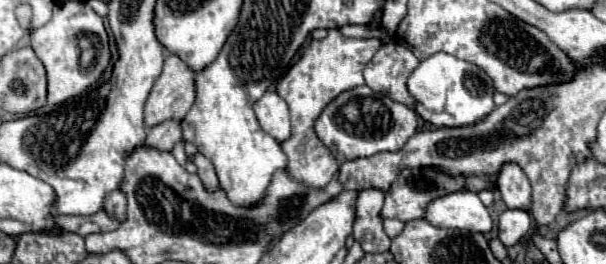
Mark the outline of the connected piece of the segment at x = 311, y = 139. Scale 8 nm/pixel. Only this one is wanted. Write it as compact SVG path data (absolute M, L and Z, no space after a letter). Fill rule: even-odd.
M329 29L327 37L321 41L311 41L297 63L285 73L277 83L277 93L283 97L291 111L291 137L281 143L283 153L287 155L287 173L293 181L303 183L313 189L323 189L333 179L339 169L339 161L333 153L321 143L313 125L321 111L343 91L349 91L357 85L363 85L363 69L380 48L380 39L355 39L341 35L339 29Z

